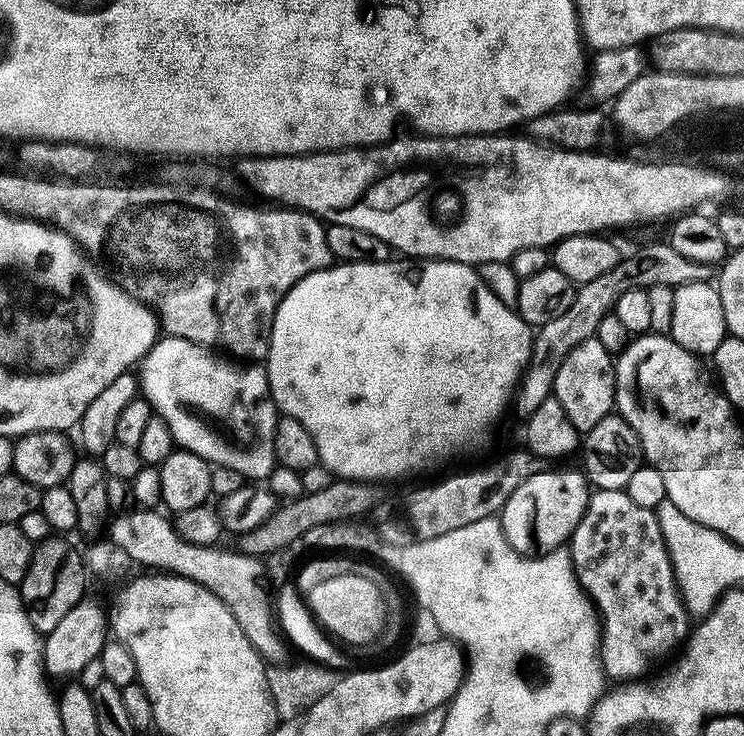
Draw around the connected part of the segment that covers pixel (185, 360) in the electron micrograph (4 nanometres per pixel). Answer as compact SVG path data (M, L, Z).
M165 335L157 339L155 346L144 356L138 372L142 377L143 399L151 404L153 413L170 426L170 432L183 451L198 454L212 466L230 466L230 470L238 470L238 474L249 481L267 481L272 469L277 467L274 434L278 409L272 401L270 377L259 363L245 366L186 338Z

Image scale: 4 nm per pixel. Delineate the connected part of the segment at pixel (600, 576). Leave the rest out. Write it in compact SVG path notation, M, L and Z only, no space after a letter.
M595 489L588 497L586 510L572 535L570 555L576 583L598 613L600 663L609 681L639 681L636 680L639 676L646 675L659 660L666 659L672 651L675 653L688 640L688 605L676 579L676 570L660 529L659 515L653 509L638 506L627 491Z

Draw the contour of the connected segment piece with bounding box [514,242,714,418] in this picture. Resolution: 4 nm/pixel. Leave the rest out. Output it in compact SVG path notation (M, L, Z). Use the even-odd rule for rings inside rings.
M670 242L664 244L644 244L637 250L636 256L625 255L610 270L610 274L602 274L602 278L594 278L594 282L579 285L574 298L574 306L556 318L554 322L539 325L532 342L532 358L514 393L514 408L521 418L527 418L542 406L553 395L554 378L558 378L558 366L566 362L566 354L574 350L582 342L595 337L602 318L606 318L616 307L618 298L631 288L653 288L665 284L675 290L678 286L690 282L709 283L713 279L714 268L711 264L694 262L683 254L678 254Z

